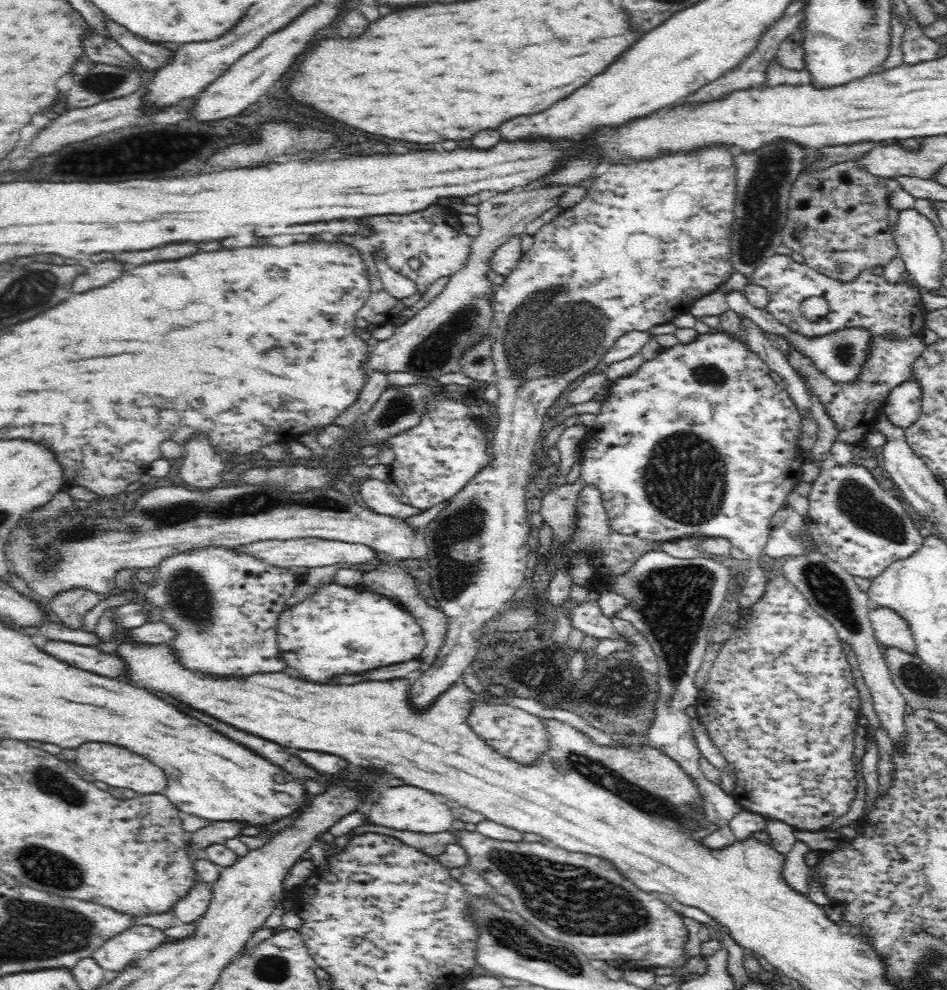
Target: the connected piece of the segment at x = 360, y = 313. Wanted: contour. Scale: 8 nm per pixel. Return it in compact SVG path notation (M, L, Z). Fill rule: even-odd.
M430 206L404 215L388 214L372 216L372 218L368 216L366 220L370 220L370 224L373 224L375 231L367 237L358 238L356 236L354 238L354 236L348 236L348 242L352 242L361 252L371 279L372 293L354 314L354 320L356 320L357 324L365 323L369 326L370 316L375 314L391 316L392 310L404 306L399 301L399 298L391 296L383 287L377 268L378 261L384 261L391 269L413 280L416 285L416 290L414 290L416 296L421 296L437 278L441 276L449 277L456 270L466 266L471 256L472 237L458 228L458 226L452 226L452 224L444 222L442 211L443 209ZM412 257L419 258L422 263L417 270L413 270L408 266L407 260Z

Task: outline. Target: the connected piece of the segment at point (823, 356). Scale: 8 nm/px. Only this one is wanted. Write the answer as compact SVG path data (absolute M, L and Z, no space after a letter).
M862 329L829 332L823 337L804 340L802 336L790 336L800 351L807 352L816 366L831 378L848 379L856 366L865 358L864 342L868 333Z

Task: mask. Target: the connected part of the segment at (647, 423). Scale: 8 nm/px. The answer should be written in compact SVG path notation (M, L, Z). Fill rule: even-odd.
M719 330L715 334L698 334L690 343L662 347L652 360L646 360L636 372L613 381L601 402L600 410L594 416L596 418L594 424L586 429L586 436L581 442L582 458L579 462L581 479L595 482L600 489L609 525L623 531L624 534L636 534L642 538L658 538L664 541L688 536L722 536L731 541L733 546L744 551L751 559L758 560L761 556L760 546L764 544L768 530L780 508L786 504L786 495L793 490L796 483L794 474L802 464L805 464L796 443L802 418L798 417L784 389L771 380L769 371L764 362L761 362L748 346L740 343L733 335ZM692 434L700 438L694 442L692 438L684 438Z

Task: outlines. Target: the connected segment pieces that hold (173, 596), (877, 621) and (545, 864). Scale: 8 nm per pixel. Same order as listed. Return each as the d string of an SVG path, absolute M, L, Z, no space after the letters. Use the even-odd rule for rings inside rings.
M204 547L197 548L186 553L165 557L160 562L160 572L156 576L154 583L146 587L145 593L147 597L146 605L157 605L162 609L162 621L172 625L178 634L174 636L171 642L174 642L175 647L179 651L179 658L183 659L183 662L187 663L187 666L199 668L200 670L212 670L212 671L224 671L227 673L231 671L231 674L236 674L243 671L252 672L252 670L283 670L287 664L284 655L281 654L277 639L278 618L279 614L283 611L283 605L289 596L291 596L296 589L295 582L293 582L294 574L290 571L278 567L270 567L268 564L262 562L256 562L252 558L237 557L228 552L228 549L224 547Z
M875 605L868 606L869 627L872 636L880 644L880 648L898 649L902 653L914 655L916 645L913 631L908 620L895 607Z
M470 829L458 831L458 834L458 843L466 848L474 868L496 870L496 874L502 876L506 884L510 884L490 884L494 892L508 896L514 910L526 920L532 921L544 934L576 946L590 960L604 960L620 970L648 969L658 964L670 964L685 954L686 929L682 925L681 915L672 910L668 903L657 898L656 892L636 886L611 859L580 850L566 850L556 844L548 846L541 840L537 842L537 838L526 842L490 840Z

